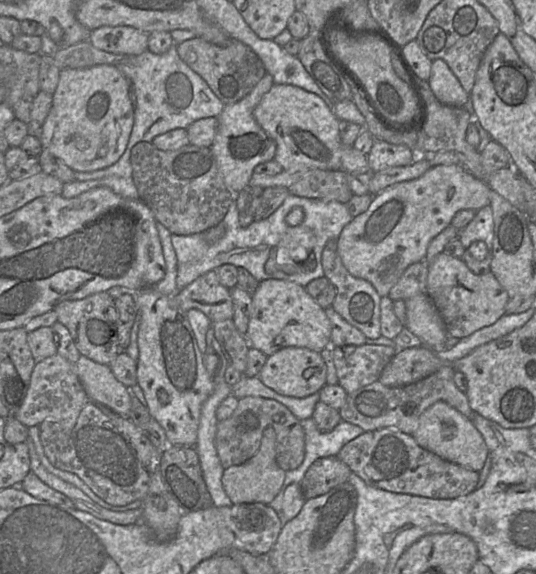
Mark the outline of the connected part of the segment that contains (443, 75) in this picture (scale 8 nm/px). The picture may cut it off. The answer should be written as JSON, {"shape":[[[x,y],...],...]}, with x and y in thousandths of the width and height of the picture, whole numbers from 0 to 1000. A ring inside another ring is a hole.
{"shape":[[[825,103],[806,106],[799,145],[813,172],[825,181],[866,186],[875,172],[875,164]]]}

